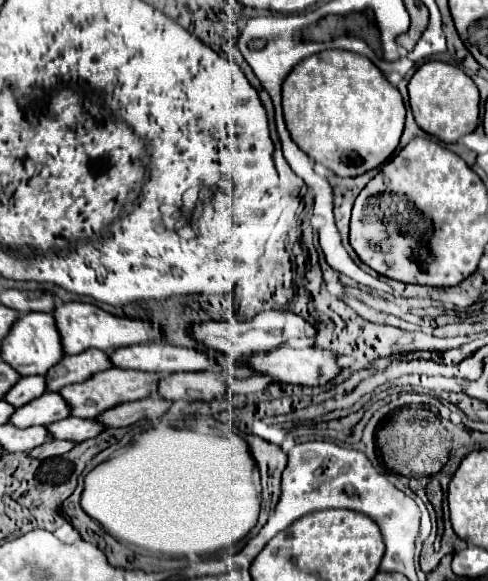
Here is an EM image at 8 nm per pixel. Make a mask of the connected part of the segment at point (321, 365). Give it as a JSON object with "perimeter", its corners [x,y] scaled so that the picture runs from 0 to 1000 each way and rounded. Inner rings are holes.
{"perimeter":[[[576,597],[555,608],[543,608],[543,611],[510,614],[510,625],[523,639],[531,639],[539,645],[555,645],[576,659],[650,666],[650,663],[674,659],[678,652],[686,652],[699,642],[699,628],[691,625],[691,618],[695,618],[695,611],[686,611],[686,604],[670,604],[670,601],[654,601],[654,597],[629,597],[629,601]]]}

